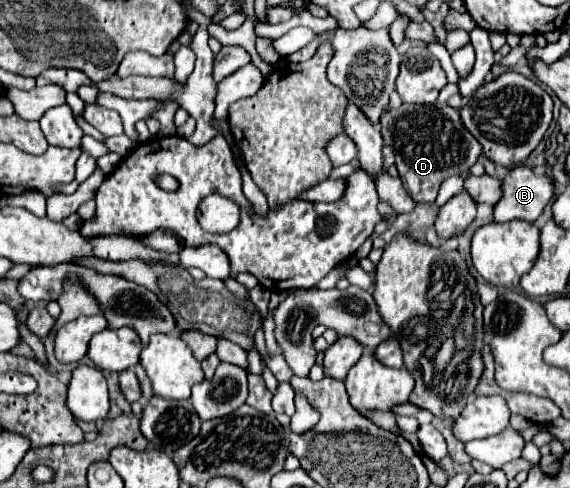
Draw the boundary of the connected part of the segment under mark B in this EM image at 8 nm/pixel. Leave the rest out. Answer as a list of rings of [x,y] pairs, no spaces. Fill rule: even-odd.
[[[518,165],[502,181],[504,195],[494,207],[494,221],[506,223],[522,219],[534,223],[544,207],[554,199],[554,183],[548,175],[536,175],[532,167]]]

